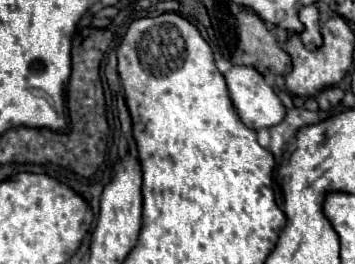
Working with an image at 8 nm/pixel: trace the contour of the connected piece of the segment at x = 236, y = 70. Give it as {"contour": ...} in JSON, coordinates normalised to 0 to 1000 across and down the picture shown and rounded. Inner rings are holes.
{"contour":[[[651,254],[634,307],[656,398],[701,489],[724,496],[797,458],[797,390],[713,254]]]}

